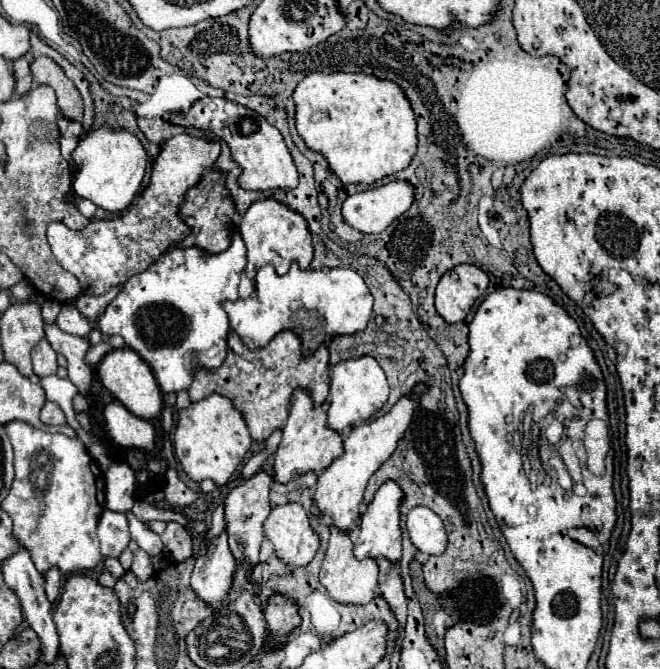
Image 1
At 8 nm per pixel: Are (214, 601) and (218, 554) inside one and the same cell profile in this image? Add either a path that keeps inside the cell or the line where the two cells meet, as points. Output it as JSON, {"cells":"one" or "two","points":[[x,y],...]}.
{"cells":"one","points":[[220,578]]}

